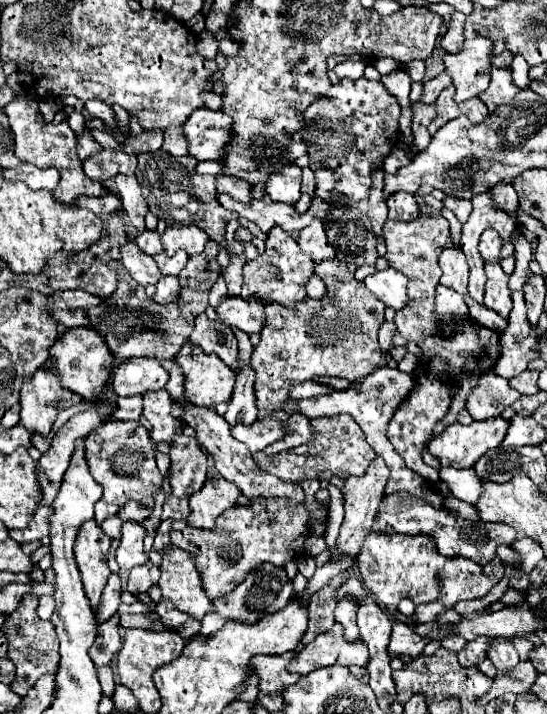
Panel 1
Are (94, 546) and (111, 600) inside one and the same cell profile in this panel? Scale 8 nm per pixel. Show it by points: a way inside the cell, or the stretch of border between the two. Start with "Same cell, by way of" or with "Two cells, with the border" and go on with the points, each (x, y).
Two cells, with the border (97, 613), (103, 589), (107, 584), (109, 575), (112, 573)

